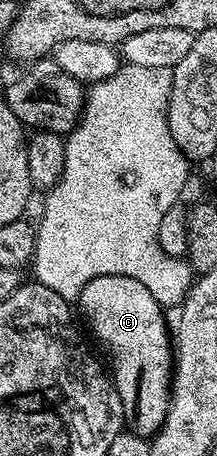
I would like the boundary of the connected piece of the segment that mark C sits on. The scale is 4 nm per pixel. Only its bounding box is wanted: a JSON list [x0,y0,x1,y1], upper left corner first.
[79,275,175,437]

